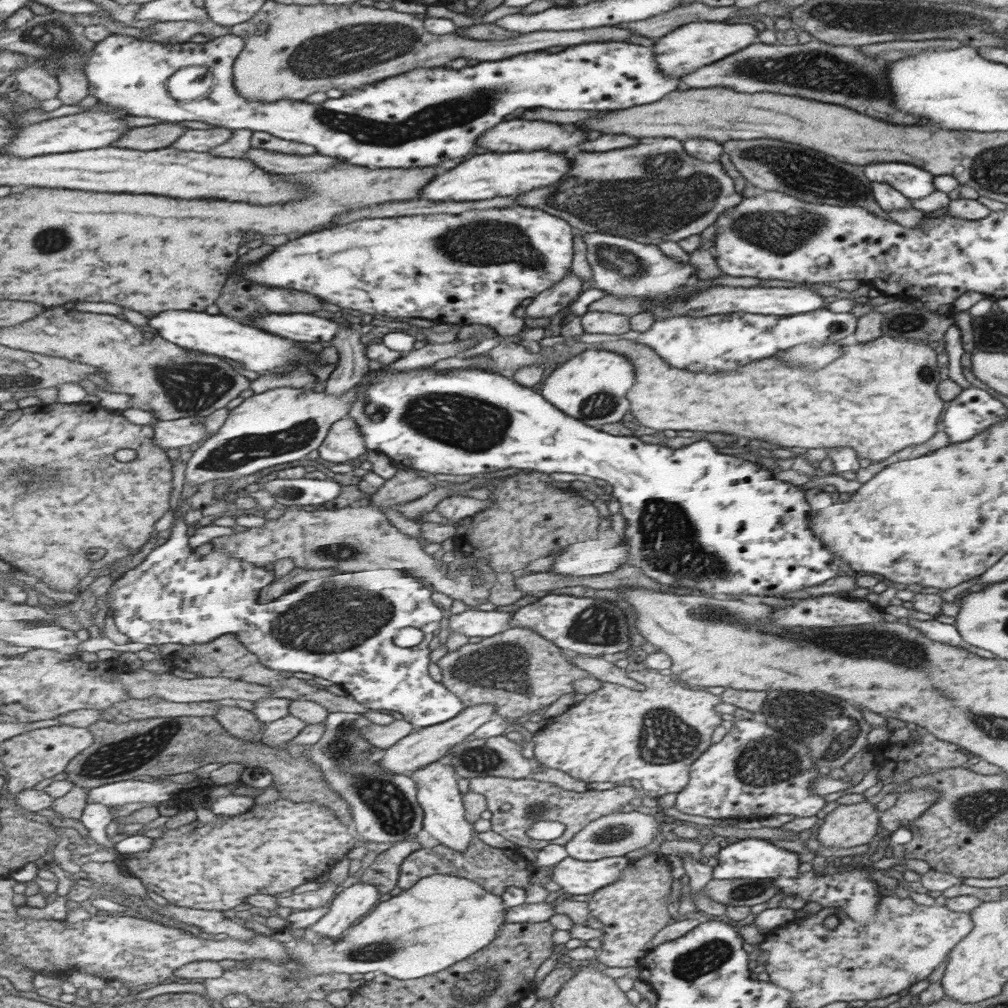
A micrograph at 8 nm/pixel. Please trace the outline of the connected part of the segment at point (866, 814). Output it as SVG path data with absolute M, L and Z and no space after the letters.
M866 800L852 805L842 802L816 825L816 840L843 850L867 844L875 836L880 813L873 805Z

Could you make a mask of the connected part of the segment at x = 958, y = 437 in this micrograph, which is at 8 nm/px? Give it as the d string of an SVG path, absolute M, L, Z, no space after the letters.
M969 387L949 400L940 428L950 443L960 443L1003 419L1006 419L1005 406L999 400L985 390Z

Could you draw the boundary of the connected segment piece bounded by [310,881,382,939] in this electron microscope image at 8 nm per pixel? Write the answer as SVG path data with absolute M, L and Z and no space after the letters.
M358 882L336 895L330 911L311 926L310 932L320 936L334 937L346 934L353 922L369 914L382 900L382 894L374 884Z

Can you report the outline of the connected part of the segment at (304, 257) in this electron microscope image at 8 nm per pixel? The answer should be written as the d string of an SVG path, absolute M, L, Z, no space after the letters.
M511 206L511 208L487 208L487 210L467 210L465 214L429 214L429 216L403 216L403 218L367 218L353 222L349 226L337 226L323 232L315 232L313 236L303 236L299 240L291 240L283 246L279 246L273 254L269 254L267 260L261 260L255 266L245 266L239 274L245 276L251 282L265 284L265 286L283 286L283 288L295 288L301 292L315 294L331 304L337 304L341 308L353 308L367 314L387 314L395 318L425 318L441 324L485 324L491 326L494 332L500 336L511 336L523 329L523 320L511 316L511 312L519 306L521 300L533 298L536 294L557 284L569 273L571 265L571 228L567 222L555 216L549 216L545 211L523 208L523 206Z

